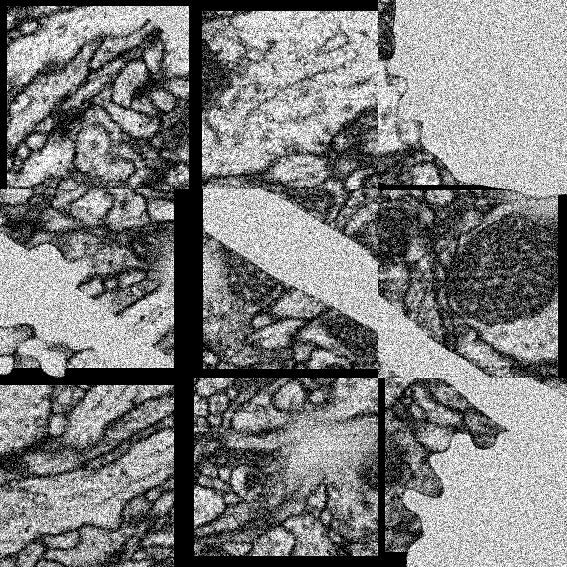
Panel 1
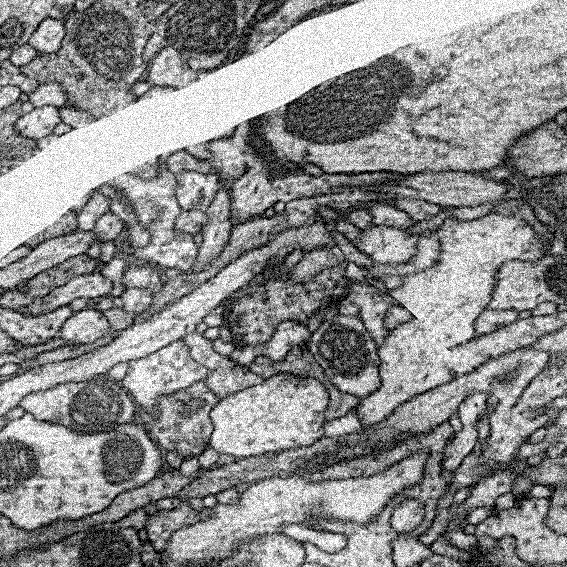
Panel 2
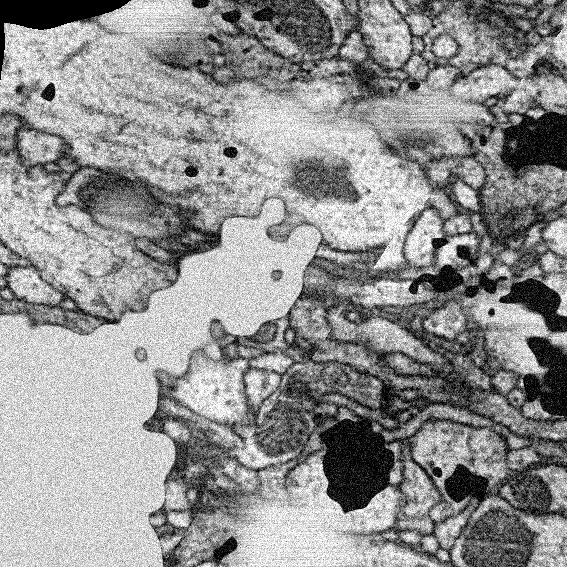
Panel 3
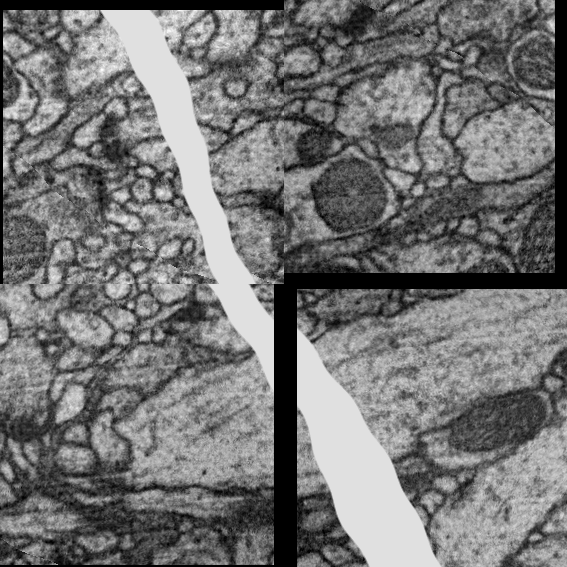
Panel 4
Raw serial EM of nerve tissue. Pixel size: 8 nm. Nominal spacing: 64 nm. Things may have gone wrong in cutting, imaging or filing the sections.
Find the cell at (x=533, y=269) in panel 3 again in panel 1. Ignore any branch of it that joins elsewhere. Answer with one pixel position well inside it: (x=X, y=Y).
(x=217, y=404)

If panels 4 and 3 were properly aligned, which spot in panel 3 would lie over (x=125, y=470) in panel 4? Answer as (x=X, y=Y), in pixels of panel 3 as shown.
(x=413, y=261)

